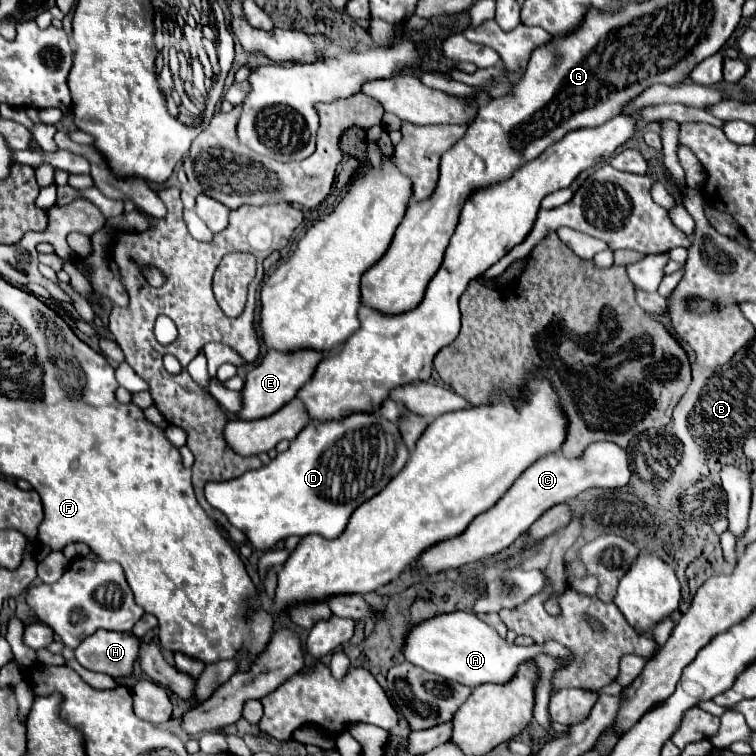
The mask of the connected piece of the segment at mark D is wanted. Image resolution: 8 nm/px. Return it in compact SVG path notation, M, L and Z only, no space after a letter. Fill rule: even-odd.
M378 412L372 414L352 414L340 422L310 422L296 440L290 442L290 448L278 454L270 464L250 470L240 478L224 482L206 482L204 494L206 500L212 500L212 506L220 510L230 524L236 524L256 550L270 550L280 540L288 536L308 536L320 534L328 540L342 534L348 524L350 514L382 492L386 484L406 466L408 450L400 438L398 426Z

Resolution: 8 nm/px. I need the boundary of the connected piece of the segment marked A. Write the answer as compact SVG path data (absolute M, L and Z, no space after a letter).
M450 612L428 622L418 624L406 638L404 656L408 662L424 668L426 672L438 674L446 680L476 688L480 684L504 684L510 682L520 666L534 654L546 654L554 658L570 658L570 651L561 644L550 641L544 645L516 646L508 644L492 626L482 622L470 612Z

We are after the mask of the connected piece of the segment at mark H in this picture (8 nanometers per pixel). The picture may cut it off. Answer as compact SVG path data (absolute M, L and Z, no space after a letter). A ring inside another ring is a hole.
M98 630L82 641L74 650L74 655L84 668L120 680L132 674L138 660L138 648L140 638L132 632Z

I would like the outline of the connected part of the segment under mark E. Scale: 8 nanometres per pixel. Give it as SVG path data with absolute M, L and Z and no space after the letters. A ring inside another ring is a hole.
M270 350L260 364L256 364L244 378L244 388L242 388L242 408L236 412L238 420L258 420L274 414L280 410L284 404L288 404L300 386L304 386L312 374L318 362L322 360L320 352L314 350L300 350L300 352L290 352L282 354L276 350Z

